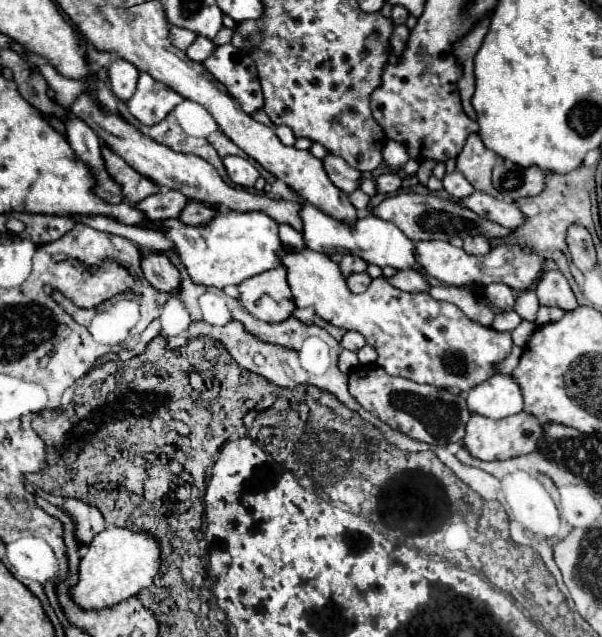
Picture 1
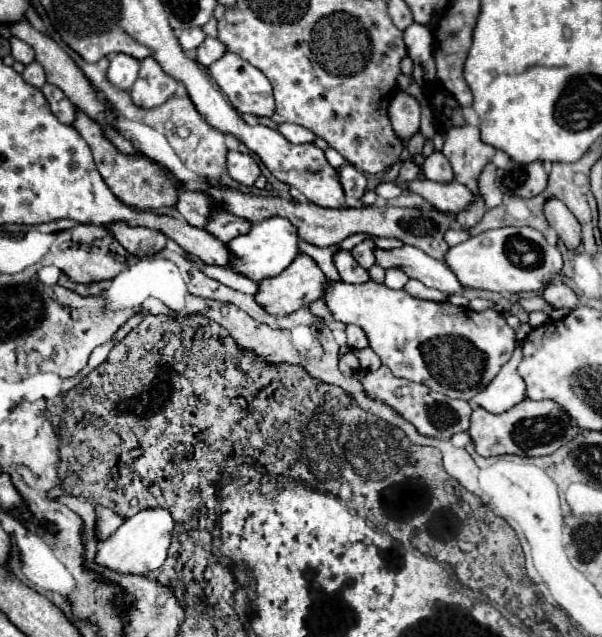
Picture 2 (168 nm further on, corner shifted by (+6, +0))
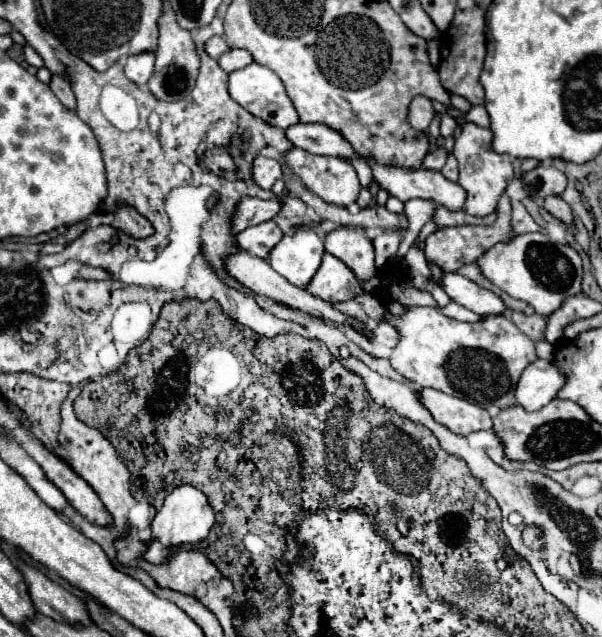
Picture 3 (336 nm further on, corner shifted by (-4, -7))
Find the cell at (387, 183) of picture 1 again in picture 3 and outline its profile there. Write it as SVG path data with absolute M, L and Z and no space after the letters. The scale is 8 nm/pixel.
M440 147L440 149L436 149L436 151L432 151L432 153L428 153L428 155L424 157L424 161L422 161L422 169L440 171L444 163L446 163L446 151Z

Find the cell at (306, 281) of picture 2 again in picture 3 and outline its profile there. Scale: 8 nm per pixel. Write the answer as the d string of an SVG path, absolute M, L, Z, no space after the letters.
M328 253L322 255L322 263L316 275L304 289L326 303L348 301L362 293L362 285L352 275L352 271L344 263L340 263L340 259Z

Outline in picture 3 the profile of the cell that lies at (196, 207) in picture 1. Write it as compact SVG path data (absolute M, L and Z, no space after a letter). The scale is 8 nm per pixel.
M268 221L240 231L236 235L236 243L240 249L248 251L250 255L266 259L268 251L280 241L280 235L282 235L282 229L274 221Z

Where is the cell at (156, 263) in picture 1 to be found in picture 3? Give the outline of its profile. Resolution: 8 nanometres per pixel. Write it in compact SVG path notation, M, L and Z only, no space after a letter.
M120 207L114 211L114 221L112 227L134 237L134 239L146 239L154 235L154 227L146 217L142 217L136 209L132 207Z

